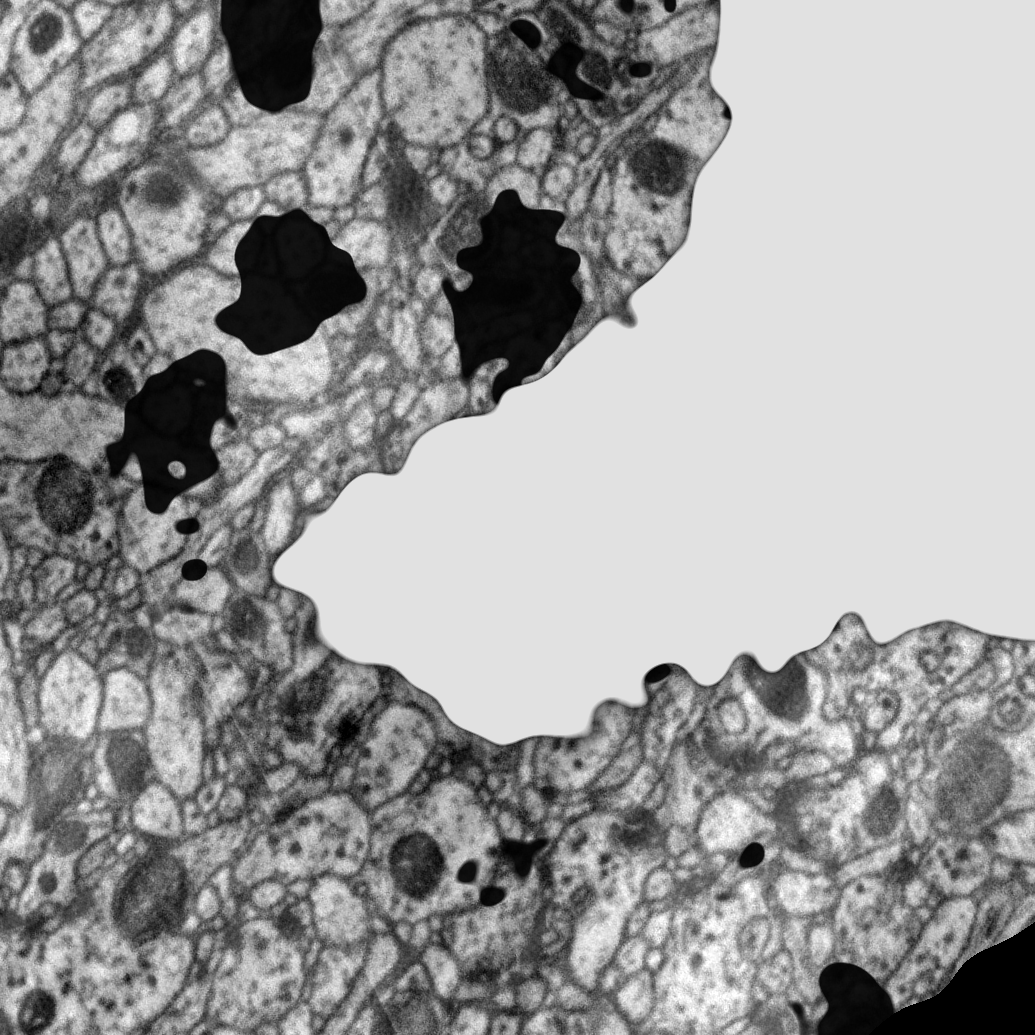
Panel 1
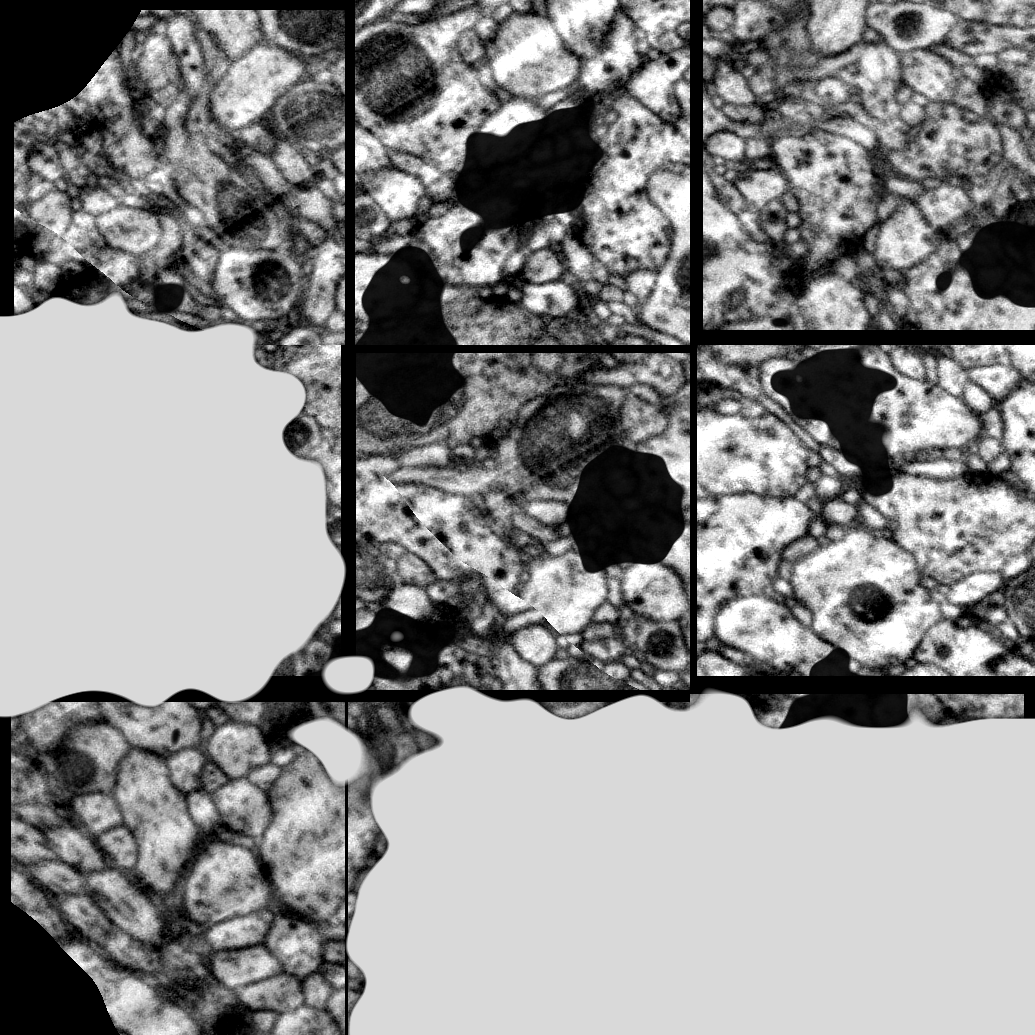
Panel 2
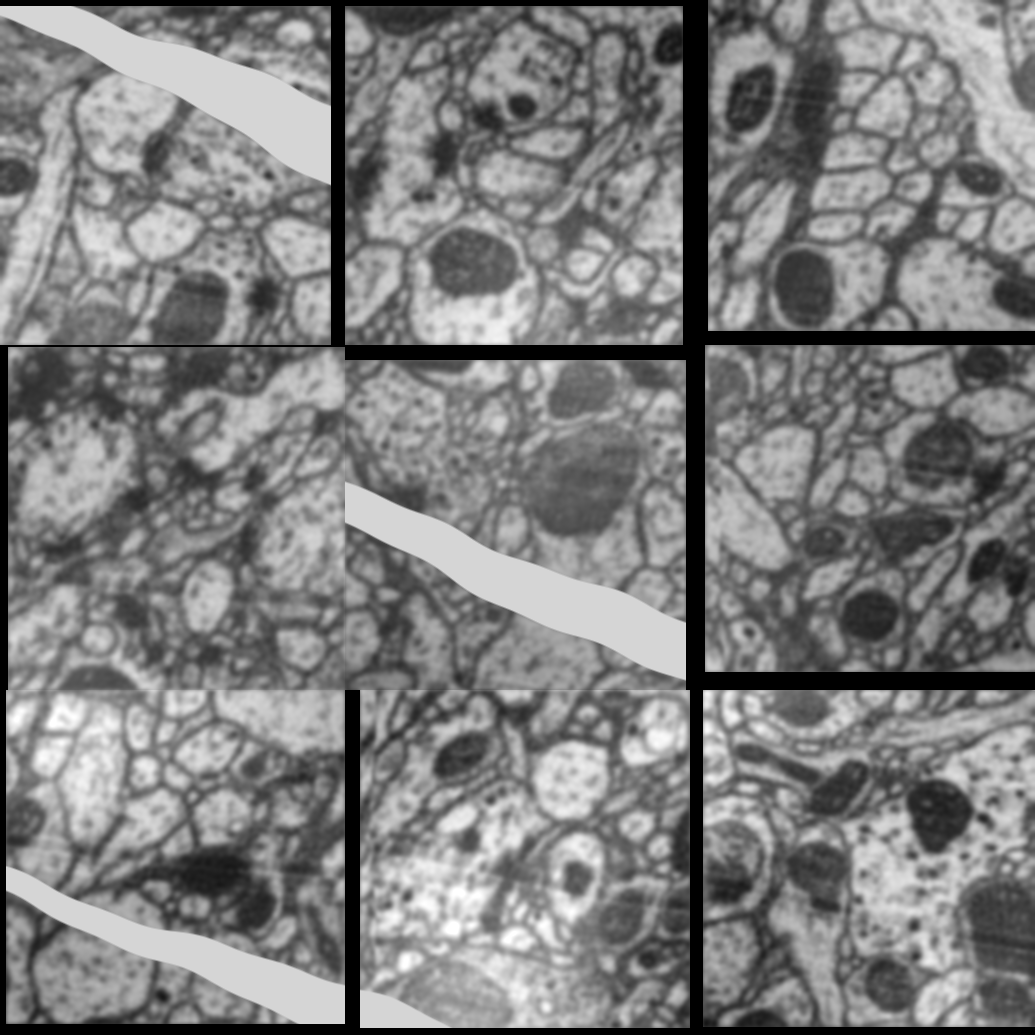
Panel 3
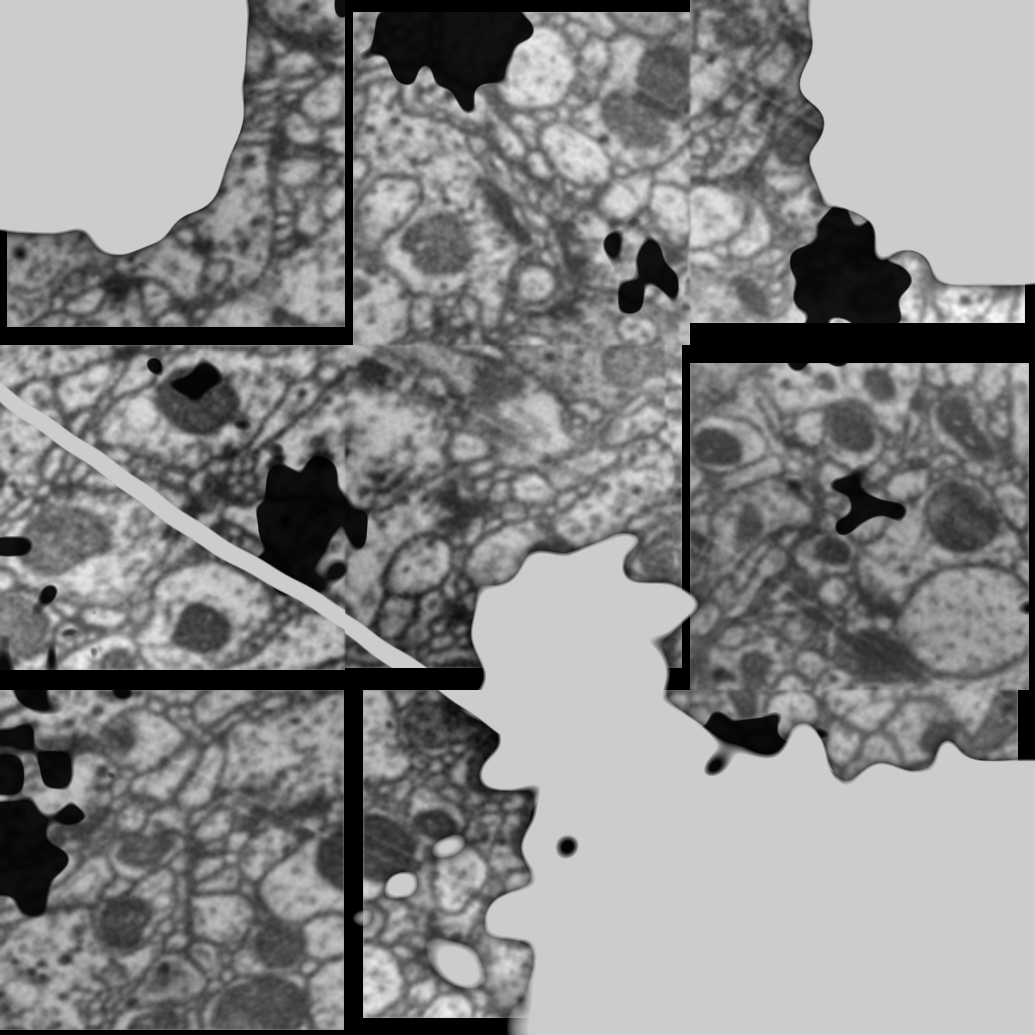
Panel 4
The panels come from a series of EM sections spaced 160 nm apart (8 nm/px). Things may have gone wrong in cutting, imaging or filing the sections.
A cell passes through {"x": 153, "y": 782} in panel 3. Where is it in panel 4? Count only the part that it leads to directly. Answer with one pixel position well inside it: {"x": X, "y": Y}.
{"x": 843, "y": 743}

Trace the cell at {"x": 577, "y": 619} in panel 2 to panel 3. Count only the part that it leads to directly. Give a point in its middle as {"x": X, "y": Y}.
{"x": 568, "y": 781}

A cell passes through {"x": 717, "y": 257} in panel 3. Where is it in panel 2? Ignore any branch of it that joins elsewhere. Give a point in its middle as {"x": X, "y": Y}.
{"x": 92, "y": 923}

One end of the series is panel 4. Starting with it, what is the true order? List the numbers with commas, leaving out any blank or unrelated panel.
4, 2, 1, 3

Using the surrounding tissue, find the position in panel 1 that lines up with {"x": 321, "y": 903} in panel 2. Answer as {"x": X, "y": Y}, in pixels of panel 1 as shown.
{"x": 136, "y": 315}

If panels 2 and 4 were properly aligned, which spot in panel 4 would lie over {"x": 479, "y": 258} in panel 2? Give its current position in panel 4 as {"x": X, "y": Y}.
{"x": 588, "y": 262}

